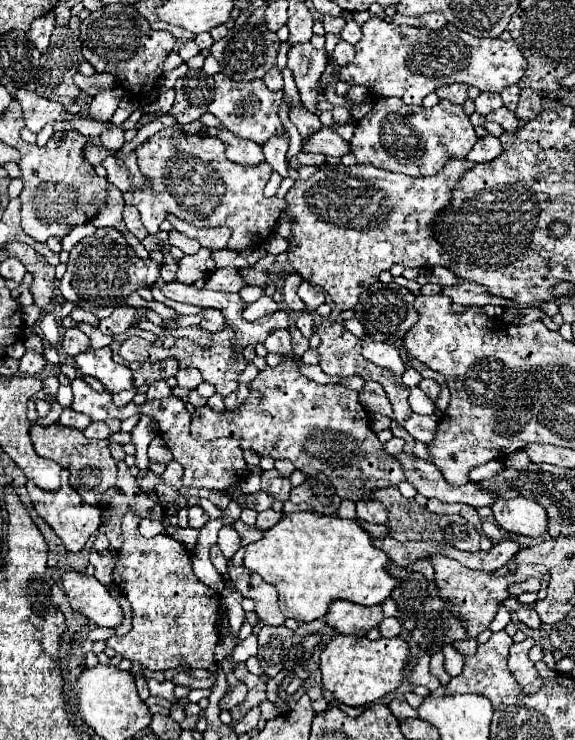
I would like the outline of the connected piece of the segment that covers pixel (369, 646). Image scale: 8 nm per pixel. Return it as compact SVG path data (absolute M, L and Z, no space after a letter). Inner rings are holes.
M338 635L334 641L322 651L322 681L324 689L334 693L334 697L352 707L362 707L378 701L386 693L392 693L400 687L404 677L404 667L410 657L408 643L400 637L380 637L378 641L370 641L368 637L354 635Z

